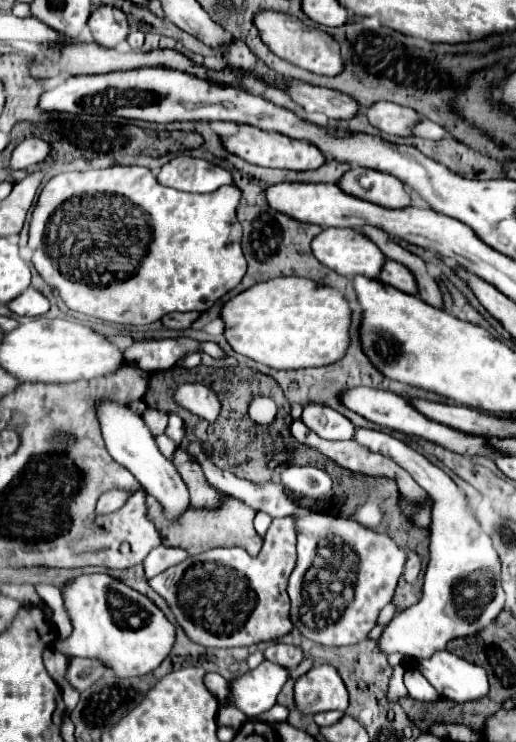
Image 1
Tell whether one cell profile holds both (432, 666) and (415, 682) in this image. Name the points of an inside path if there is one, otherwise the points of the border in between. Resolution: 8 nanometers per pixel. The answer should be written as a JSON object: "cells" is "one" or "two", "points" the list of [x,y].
{"cells":"two","points":[[414,666],[423,674],[423,677],[425,677],[425,679],[427,679],[427,681],[437,690],[437,693],[441,696],[441,699]]}

